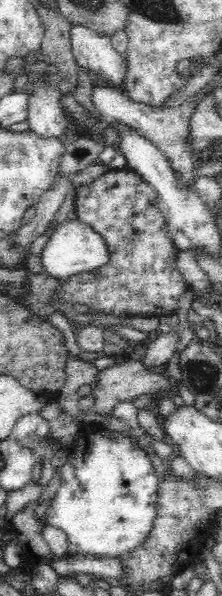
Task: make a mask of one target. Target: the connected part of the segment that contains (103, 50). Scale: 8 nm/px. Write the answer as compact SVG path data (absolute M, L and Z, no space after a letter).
M69 22L71 51L79 66L101 74L109 86L119 86L124 82L127 68L122 57L113 49L111 39L94 30Z

